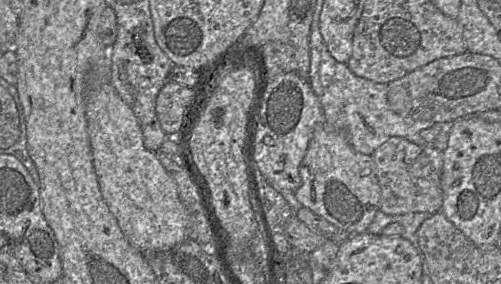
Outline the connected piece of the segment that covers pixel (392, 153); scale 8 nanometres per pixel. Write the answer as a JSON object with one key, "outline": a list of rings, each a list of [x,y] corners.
{"outline":[[[390,137],[371,156],[381,188],[382,212],[388,215],[441,212],[443,152],[431,145],[419,146],[401,137]]]}

